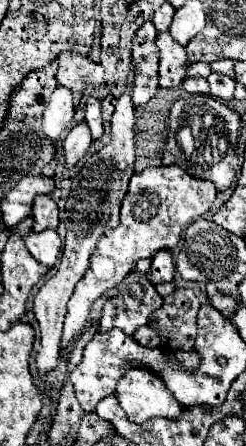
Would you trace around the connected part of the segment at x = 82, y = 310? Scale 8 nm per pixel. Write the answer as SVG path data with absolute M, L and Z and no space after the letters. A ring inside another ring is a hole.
M161 165L155 169L145 169L141 173L135 173L129 181L129 191L121 205L119 227L107 231L99 239L97 249L91 257L91 267L85 273L83 281L79 281L67 305L61 349L67 349L77 336L89 327L89 313L93 303L99 297L103 297L109 289L117 287L127 277L135 261L153 257L161 249L173 249L181 239L181 231L197 217L205 215L211 209L215 197L217 197L217 189L211 181L191 177L179 165L169 165L169 167Z

